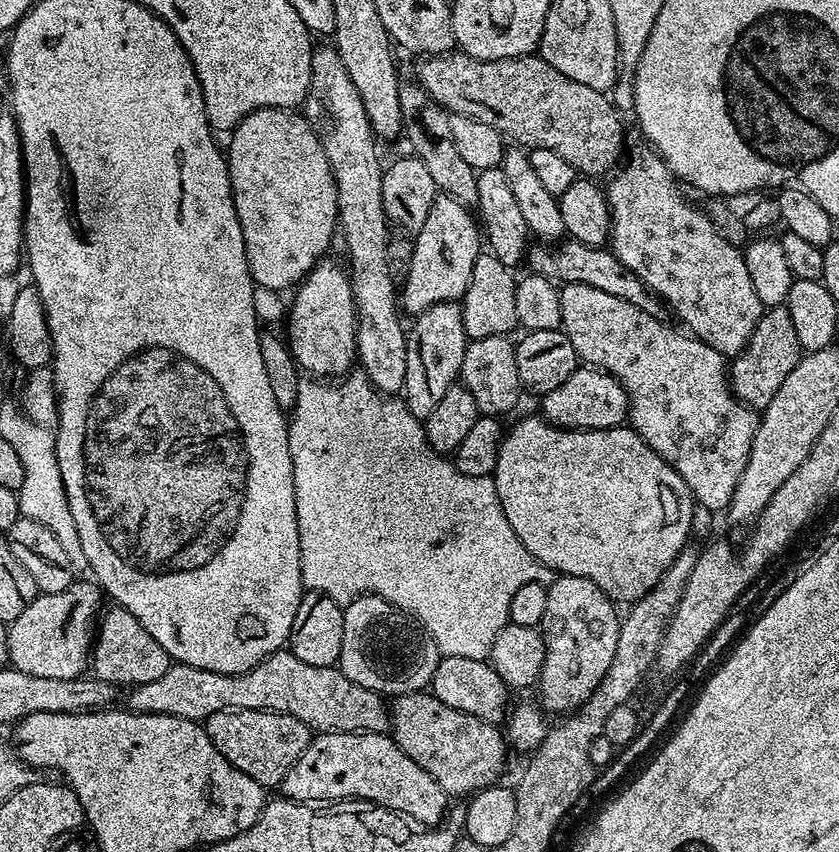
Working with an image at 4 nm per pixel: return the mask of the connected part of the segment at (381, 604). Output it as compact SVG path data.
M371 594L359 596L344 608L342 654L338 667L342 674L346 674L346 678L350 678L350 682L358 682L358 686L366 686L366 690L379 692L385 698L405 696L408 692L423 692L432 683L440 657L436 641L423 627L382 597Z

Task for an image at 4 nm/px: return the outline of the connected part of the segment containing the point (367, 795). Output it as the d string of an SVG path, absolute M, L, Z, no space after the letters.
M321 732L313 735L306 750L302 750L302 758L290 766L290 774L286 774L280 783L279 791L287 799L297 802L366 800L398 812L420 826L439 825L450 804L442 786L438 786L414 758L406 755L391 735L383 732Z

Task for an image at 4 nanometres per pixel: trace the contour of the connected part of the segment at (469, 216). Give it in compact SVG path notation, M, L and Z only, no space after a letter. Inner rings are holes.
M437 195L430 214L426 214L426 226L414 236L412 265L402 280L403 311L419 314L438 302L459 301L468 289L474 262L481 251L482 232L477 217L454 198Z

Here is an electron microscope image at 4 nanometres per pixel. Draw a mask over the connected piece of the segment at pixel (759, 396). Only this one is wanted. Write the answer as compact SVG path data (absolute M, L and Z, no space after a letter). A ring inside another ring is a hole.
M787 306L764 308L746 346L737 352L730 364L732 394L753 410L762 410L774 398L778 386L798 366L802 349Z

